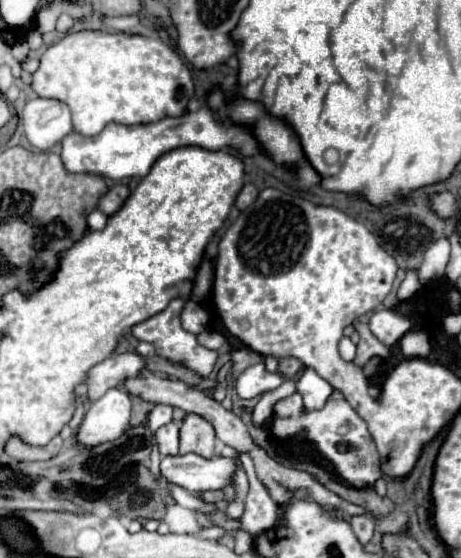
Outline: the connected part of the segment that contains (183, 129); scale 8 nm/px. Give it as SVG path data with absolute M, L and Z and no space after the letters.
M204 104L198 112L188 112L178 118L164 118L156 124L108 124L100 134L90 138L70 132L62 140L60 158L66 172L70 174L98 174L112 180L124 180L132 176L146 176L158 156L180 146L200 146L206 150L222 150L226 146L234 146L244 156L260 154L260 146L250 130L246 130L244 126L232 126L228 122L216 120L216 112L212 112Z

